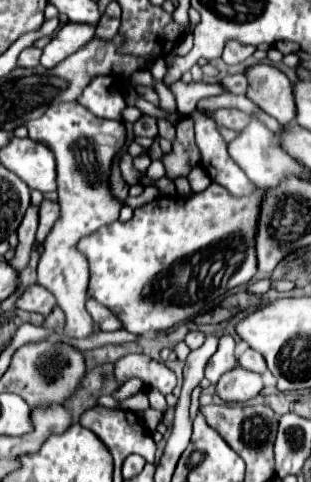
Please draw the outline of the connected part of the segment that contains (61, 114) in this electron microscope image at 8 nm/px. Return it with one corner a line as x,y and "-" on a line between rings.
77,102
53,104
41,118
29,120
25,126
31,140
49,146
57,156
57,194
61,206
61,218
45,238
45,250
39,258
37,278
41,286
55,294
57,304
67,316
63,334
69,338
87,338
95,334
97,328
85,310
89,280
87,260
75,252
75,244
83,236
119,218
121,202
109,194
107,178
111,160
117,148
121,148
125,142
125,126
121,120
99,120
97,116
91,116
87,108
79,108

